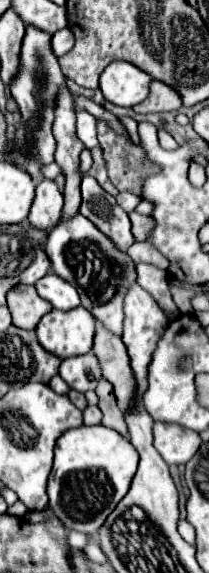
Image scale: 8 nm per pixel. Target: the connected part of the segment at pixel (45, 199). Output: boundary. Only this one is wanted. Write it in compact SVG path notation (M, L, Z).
M52 179L40 181L36 187L36 197L28 215L30 225L34 227L54 227L62 217L62 193Z

